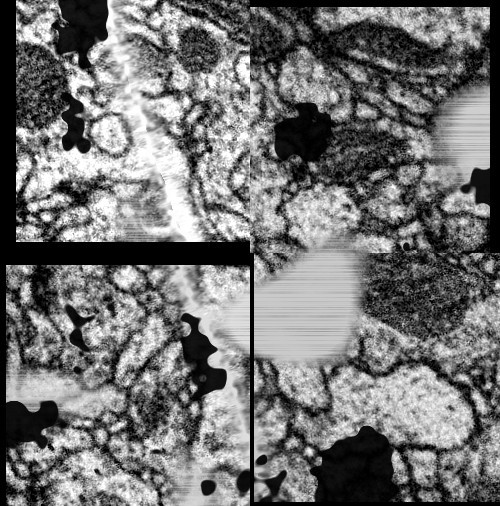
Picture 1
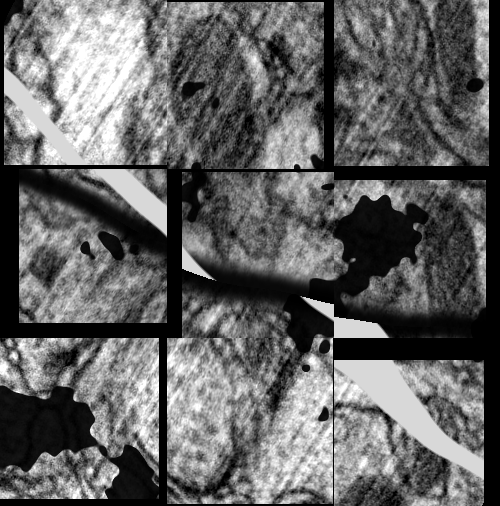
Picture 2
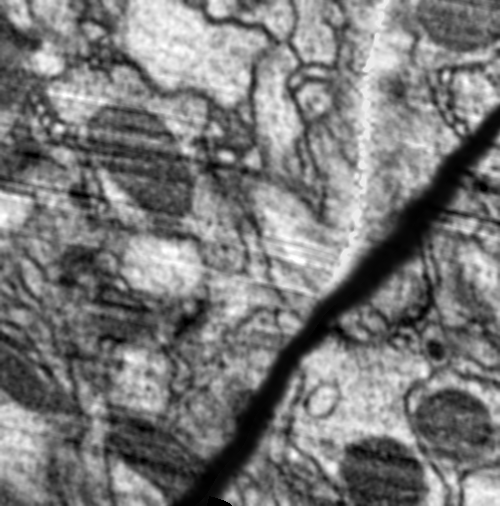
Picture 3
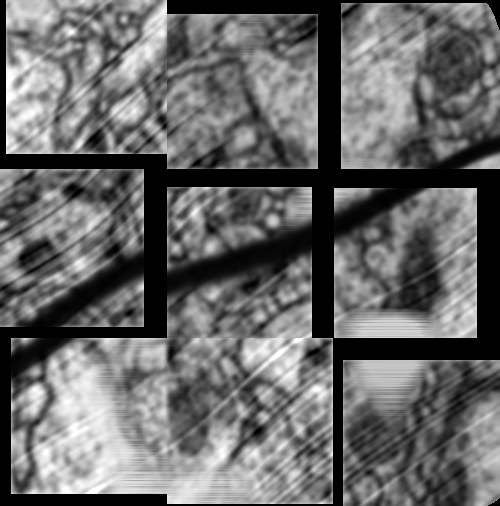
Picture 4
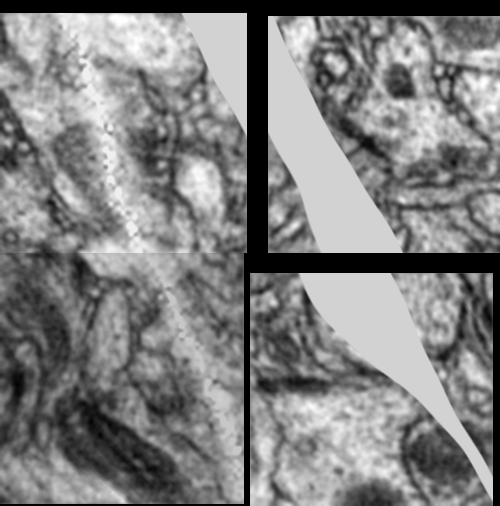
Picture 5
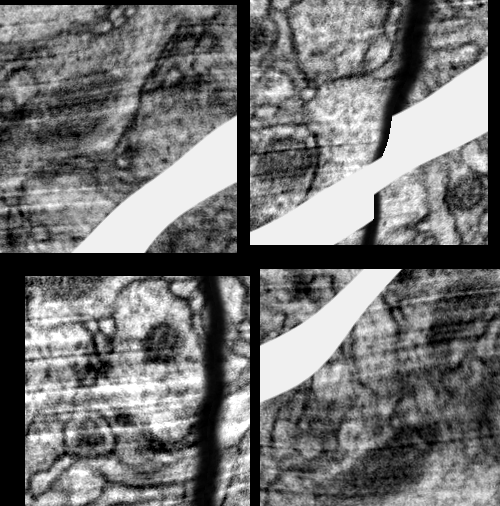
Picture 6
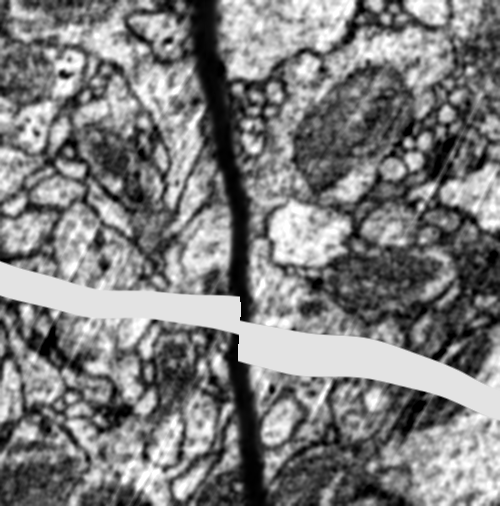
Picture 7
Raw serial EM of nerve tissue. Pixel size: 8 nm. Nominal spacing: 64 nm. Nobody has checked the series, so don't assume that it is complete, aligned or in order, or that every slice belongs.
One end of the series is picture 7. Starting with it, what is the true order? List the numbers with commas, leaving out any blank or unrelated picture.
7, 1, 3, 2, 5, 6, 4

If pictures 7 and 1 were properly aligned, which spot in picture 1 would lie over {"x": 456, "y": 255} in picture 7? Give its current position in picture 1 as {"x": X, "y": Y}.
{"x": 424, "y": 145}

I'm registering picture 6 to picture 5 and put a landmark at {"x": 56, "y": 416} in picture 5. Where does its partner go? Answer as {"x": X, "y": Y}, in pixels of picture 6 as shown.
{"x": 436, "y": 440}

